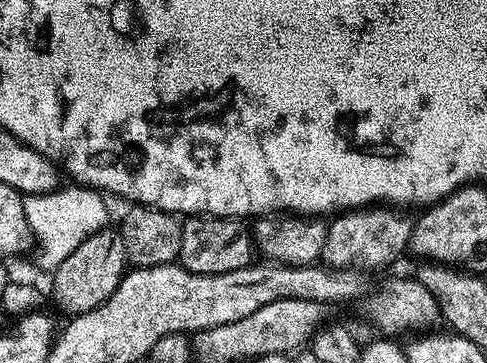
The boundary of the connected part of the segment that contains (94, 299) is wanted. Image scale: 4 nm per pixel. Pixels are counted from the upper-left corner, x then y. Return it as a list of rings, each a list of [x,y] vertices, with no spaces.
[[[107,226],[92,234],[52,272],[54,300],[64,311],[70,312],[71,317],[79,316],[81,312],[87,312],[104,303],[128,271],[121,231],[114,229],[113,232],[112,229],[113,227]]]

